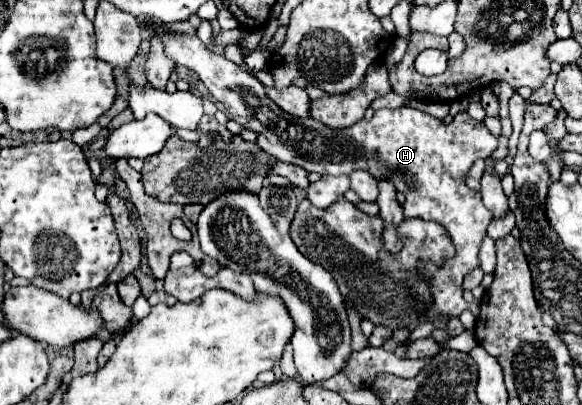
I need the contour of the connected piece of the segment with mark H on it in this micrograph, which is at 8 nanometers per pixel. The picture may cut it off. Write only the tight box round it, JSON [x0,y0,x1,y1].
[143,17,497,321]

